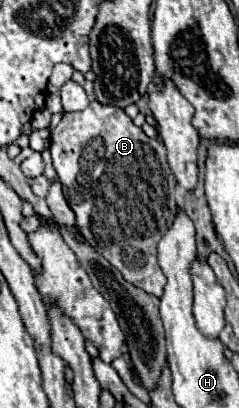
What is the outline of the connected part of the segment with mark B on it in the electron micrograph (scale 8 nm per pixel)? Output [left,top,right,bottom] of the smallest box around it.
[50,101,178,297]

